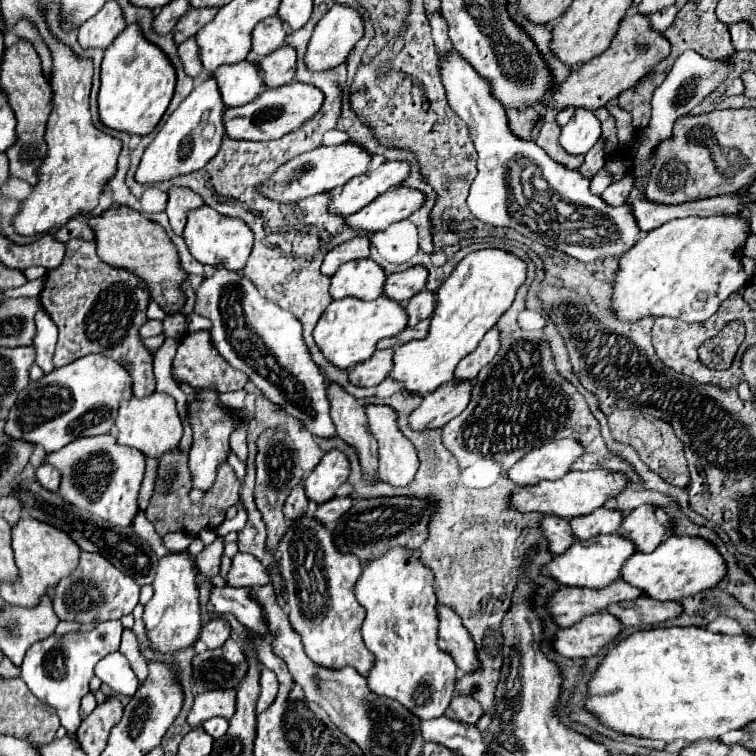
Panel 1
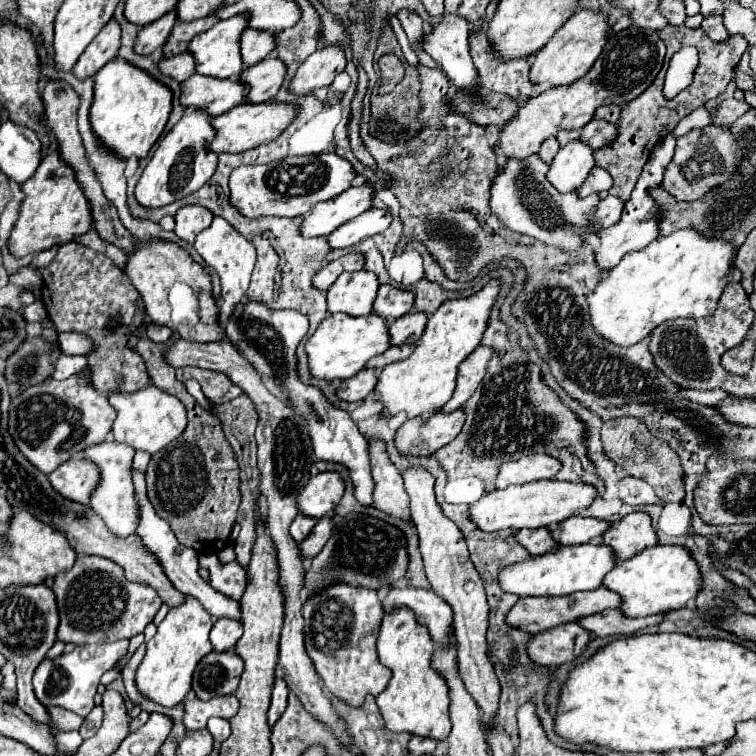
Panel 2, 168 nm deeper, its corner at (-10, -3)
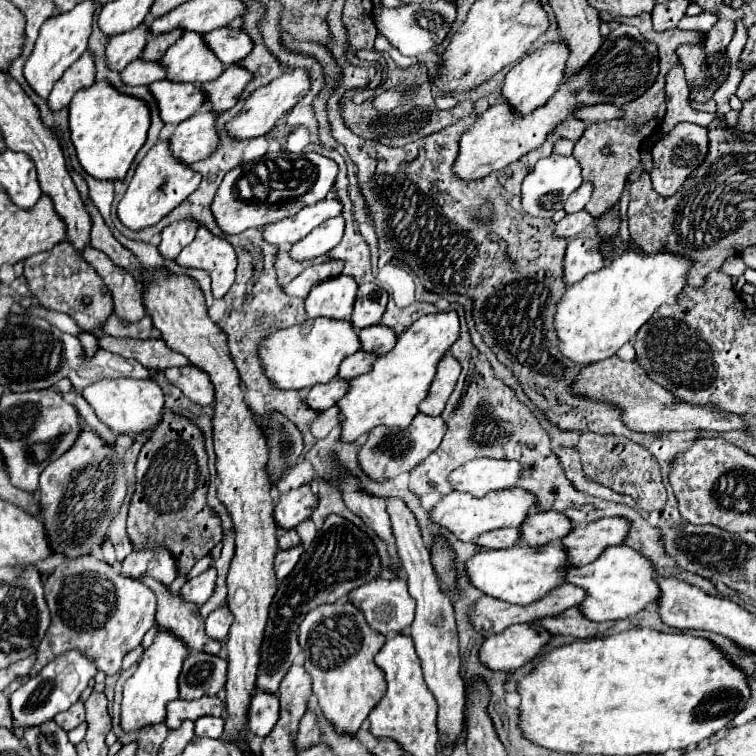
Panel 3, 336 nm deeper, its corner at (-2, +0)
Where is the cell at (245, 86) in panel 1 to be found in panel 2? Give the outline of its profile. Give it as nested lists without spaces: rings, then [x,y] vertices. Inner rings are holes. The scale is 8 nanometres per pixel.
[[[195,74],[187,82],[181,82],[181,104],[207,108],[211,116],[219,116],[239,104],[247,102],[247,84],[231,78],[211,78]]]

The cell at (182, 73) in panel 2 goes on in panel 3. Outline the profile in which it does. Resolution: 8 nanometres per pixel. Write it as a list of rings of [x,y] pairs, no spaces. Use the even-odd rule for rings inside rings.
[[[135,59],[121,73],[121,81],[125,85],[151,85],[153,81],[161,79],[163,79],[163,67],[159,67],[159,63],[143,63],[141,59]]]

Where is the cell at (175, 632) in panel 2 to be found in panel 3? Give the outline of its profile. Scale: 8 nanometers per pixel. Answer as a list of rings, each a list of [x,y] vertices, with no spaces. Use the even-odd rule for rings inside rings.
[[[159,631],[153,645],[143,653],[137,671],[131,679],[127,679],[123,687],[123,701],[121,701],[121,729],[125,733],[157,725],[165,719],[165,705],[179,697],[177,677],[183,665],[183,659],[189,655],[185,645],[171,633]]]

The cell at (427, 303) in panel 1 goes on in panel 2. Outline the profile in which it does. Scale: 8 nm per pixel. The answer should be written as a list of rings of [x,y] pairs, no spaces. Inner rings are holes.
[[[411,312],[405,314],[403,318],[397,318],[391,324],[391,344],[415,344],[427,324],[427,314],[425,312]]]

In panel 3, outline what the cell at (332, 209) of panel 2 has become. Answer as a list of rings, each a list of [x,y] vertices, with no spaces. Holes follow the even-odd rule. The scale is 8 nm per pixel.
[[[321,199],[315,205],[303,207],[297,215],[291,219],[283,219],[275,225],[263,227],[263,239],[271,245],[291,245],[309,235],[315,227],[319,227],[323,221],[341,215],[341,203],[337,199]]]

